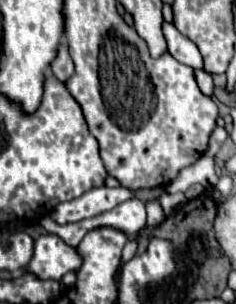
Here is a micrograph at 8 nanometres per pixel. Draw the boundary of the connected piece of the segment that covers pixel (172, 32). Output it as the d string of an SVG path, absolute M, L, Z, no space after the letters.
M163 22L163 32L167 36L169 54L175 60L179 60L181 64L187 64L191 68L203 68L203 58L199 54L199 48L187 36L183 36L173 24L167 24L167 22Z

